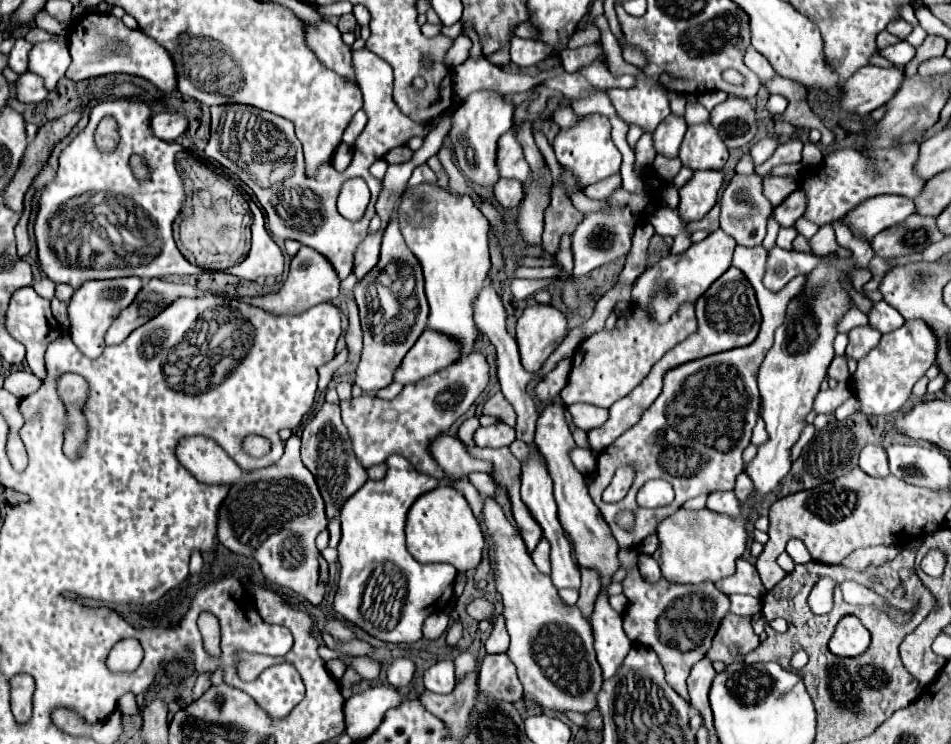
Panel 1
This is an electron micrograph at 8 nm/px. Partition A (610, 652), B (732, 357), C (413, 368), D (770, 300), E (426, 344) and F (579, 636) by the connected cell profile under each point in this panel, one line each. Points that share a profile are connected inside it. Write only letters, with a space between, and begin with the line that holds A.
A
B D
C E
F

